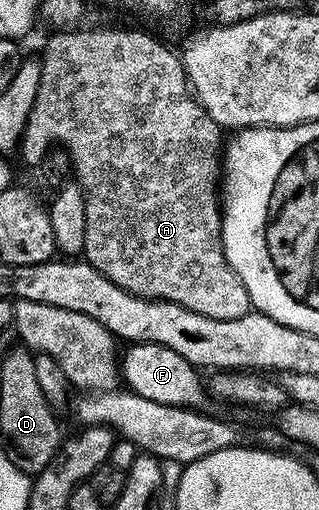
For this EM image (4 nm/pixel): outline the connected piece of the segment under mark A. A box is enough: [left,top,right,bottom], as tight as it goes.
[20,26,252,318]

